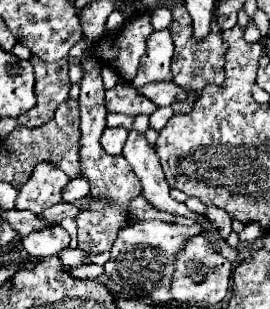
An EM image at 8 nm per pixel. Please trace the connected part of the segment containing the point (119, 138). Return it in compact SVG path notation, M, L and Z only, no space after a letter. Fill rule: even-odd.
M106 127L102 137L100 137L100 145L104 147L104 151L108 155L120 155L122 153L122 147L124 147L124 141L126 141L126 135L128 131L126 129L120 129L120 127Z

